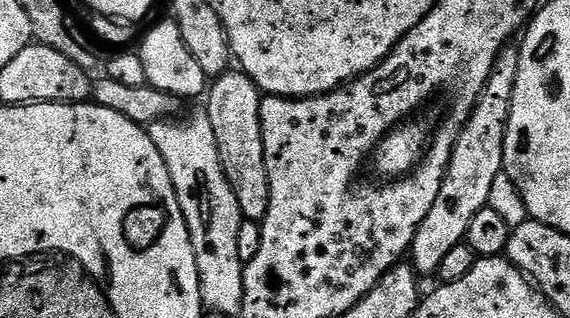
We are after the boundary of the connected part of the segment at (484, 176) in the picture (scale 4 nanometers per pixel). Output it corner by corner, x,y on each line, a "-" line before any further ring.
507,45
501,50
471,117
464,120
463,126
458,130
449,168
439,189
439,197
435,197
431,213
423,217
423,225
419,225
415,233
411,266
418,276
425,277
432,271
433,274
440,272
447,253
451,253
455,245
465,242
465,234
467,229
471,229
475,213
489,205
491,185
495,182
495,177
503,174
505,165
505,134
511,101
515,97
515,81
519,77
520,56
521,48
517,45

